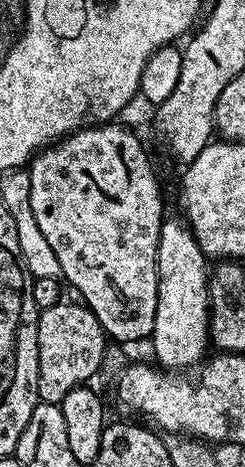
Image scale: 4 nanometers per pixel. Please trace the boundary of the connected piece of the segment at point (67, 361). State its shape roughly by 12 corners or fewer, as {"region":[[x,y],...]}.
{"region":[[61,302],[38,322],[38,394],[58,404],[105,363],[92,309]]}

